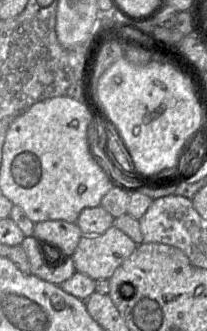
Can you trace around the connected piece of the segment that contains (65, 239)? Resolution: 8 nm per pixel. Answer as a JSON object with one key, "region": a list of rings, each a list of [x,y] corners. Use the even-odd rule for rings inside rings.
{"region":[[[47,220],[37,222],[34,225],[33,236],[42,244],[57,246],[56,249],[48,249],[52,254],[68,257],[72,256],[83,232],[77,223],[70,223],[64,220]]]}

